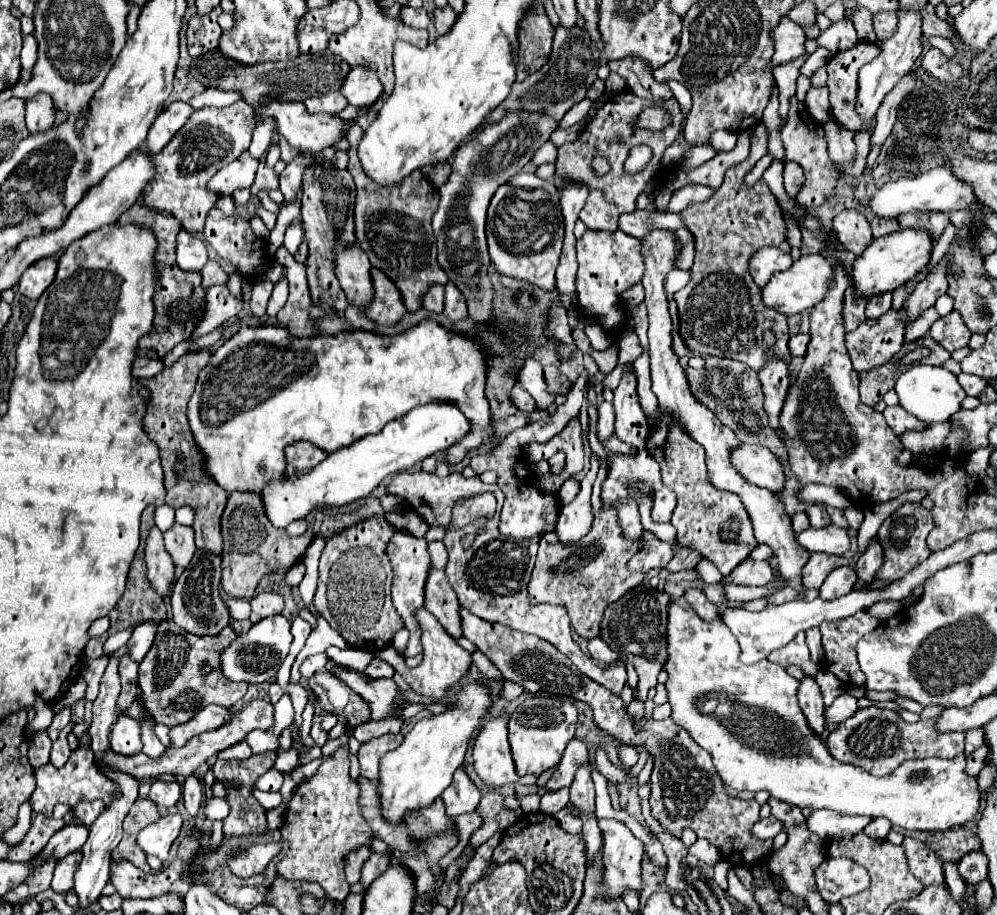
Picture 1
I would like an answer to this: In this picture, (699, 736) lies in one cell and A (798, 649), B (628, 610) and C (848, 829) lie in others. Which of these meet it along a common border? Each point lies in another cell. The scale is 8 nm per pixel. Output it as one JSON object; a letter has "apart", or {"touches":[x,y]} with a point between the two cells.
{"A":{"touches":[776,662]},"B":{"touches":[665,636]},"C":{"touches":[843,813]}}

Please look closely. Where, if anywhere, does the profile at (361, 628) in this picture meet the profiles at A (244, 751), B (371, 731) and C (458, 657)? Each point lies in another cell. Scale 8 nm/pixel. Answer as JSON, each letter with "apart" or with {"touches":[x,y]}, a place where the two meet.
{"A":"apart","B":"apart","C":{"touches":[383,648]}}

